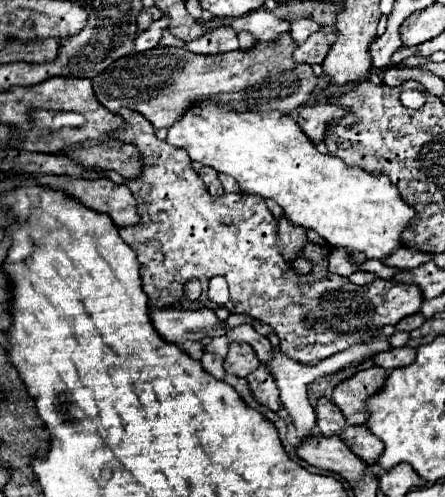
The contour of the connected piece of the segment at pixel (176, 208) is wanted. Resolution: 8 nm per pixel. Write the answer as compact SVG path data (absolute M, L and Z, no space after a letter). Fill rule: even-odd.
M122 108L118 114L124 118L124 126L112 136L124 144L136 146L144 164L138 178L126 180L126 186L136 198L140 222L136 226L120 228L120 236L138 256L150 308L172 306L156 304L158 300L178 300L184 308L208 306L216 310L208 300L206 290L212 276L224 276L230 288L226 310L262 320L276 330L280 350L288 358L310 366L362 342L372 330L380 330L386 324L394 326L404 316L420 310L424 296L416 284L374 280L368 286L356 286L344 276L330 274L322 248L312 242L302 256L316 266L306 276L296 274L292 264L278 252L278 222L264 198L242 192L214 198L192 170L192 162L184 150L158 140L154 136L154 126L142 114L128 108ZM222 216L232 216L232 226L224 226ZM190 278L202 282L202 296L198 302L186 302L182 294L182 286ZM306 316L316 318L312 328L308 328Z

